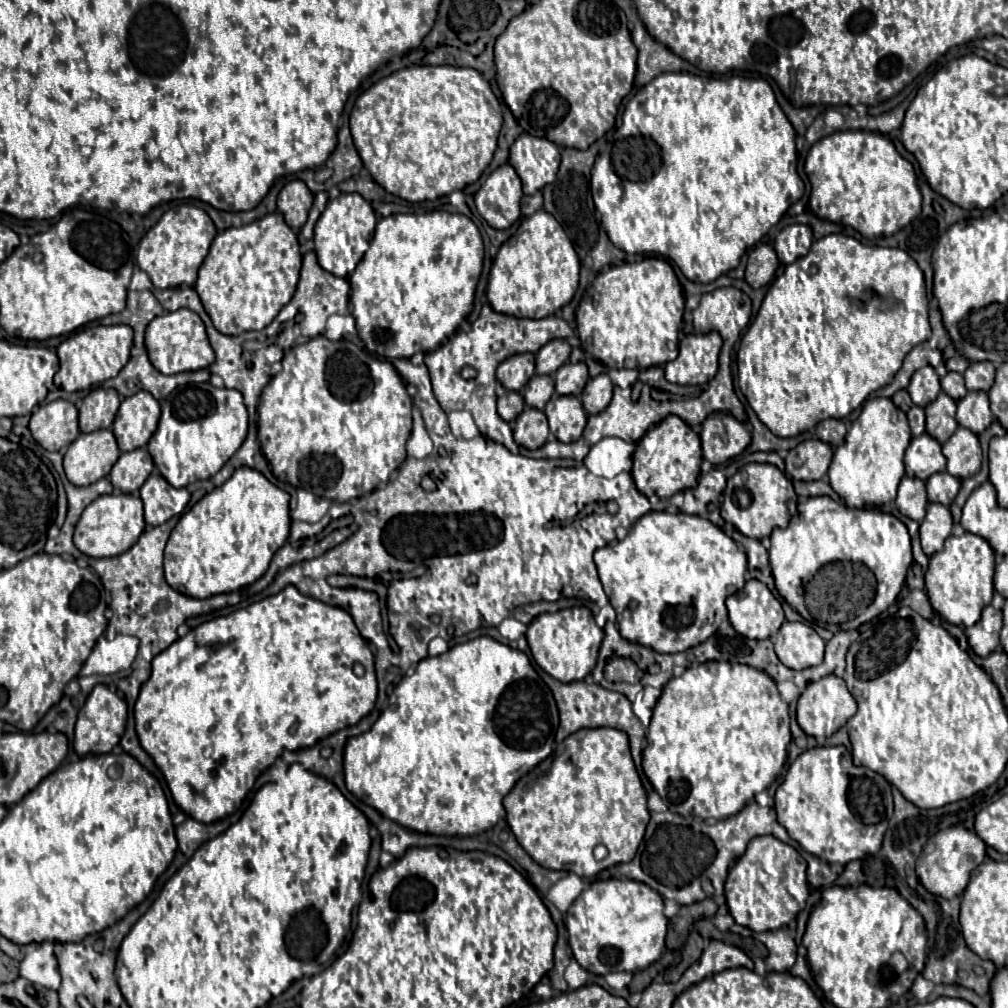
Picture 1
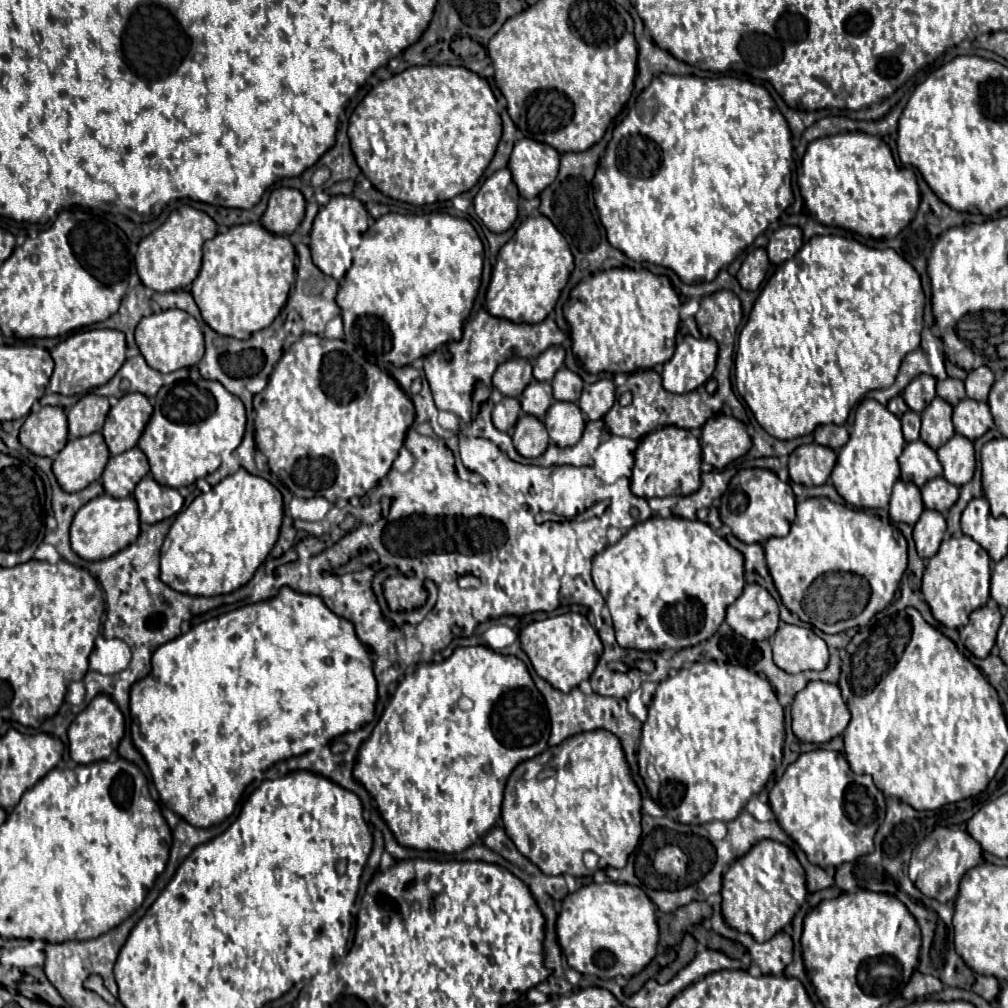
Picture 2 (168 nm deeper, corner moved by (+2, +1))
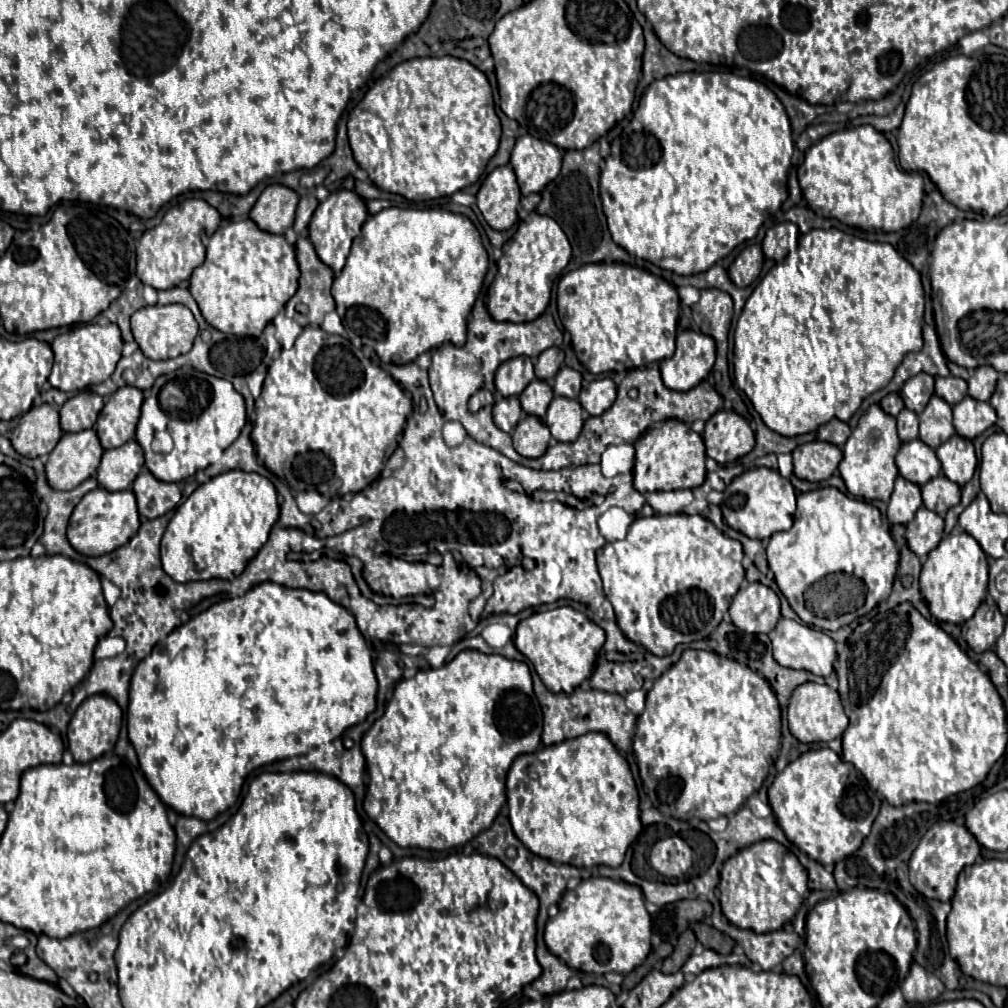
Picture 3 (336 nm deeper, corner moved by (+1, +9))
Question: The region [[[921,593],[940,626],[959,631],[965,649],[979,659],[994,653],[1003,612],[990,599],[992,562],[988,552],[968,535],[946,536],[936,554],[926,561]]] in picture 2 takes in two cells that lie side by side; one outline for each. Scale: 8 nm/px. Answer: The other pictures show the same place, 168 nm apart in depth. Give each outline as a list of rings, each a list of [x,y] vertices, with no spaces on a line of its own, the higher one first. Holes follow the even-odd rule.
[[[968,535],[946,536],[936,554],[926,561],[921,593],[940,626],[961,630],[968,625],[973,611],[990,600],[992,562],[988,552]]]
[[[989,600],[986,605],[973,611],[968,625],[961,627],[960,637],[965,649],[979,659],[994,653],[997,634],[1002,623],[1003,612],[994,600]]]

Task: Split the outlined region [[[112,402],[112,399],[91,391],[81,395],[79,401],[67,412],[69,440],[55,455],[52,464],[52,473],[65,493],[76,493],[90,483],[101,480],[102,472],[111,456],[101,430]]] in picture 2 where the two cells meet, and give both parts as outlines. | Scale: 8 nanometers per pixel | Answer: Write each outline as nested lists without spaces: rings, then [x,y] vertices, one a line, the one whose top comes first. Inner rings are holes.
[[[92,391],[81,395],[79,401],[67,412],[69,438],[101,432],[112,402],[112,399]]]
[[[101,432],[69,438],[53,458],[52,473],[65,493],[76,493],[101,480],[110,456]]]

